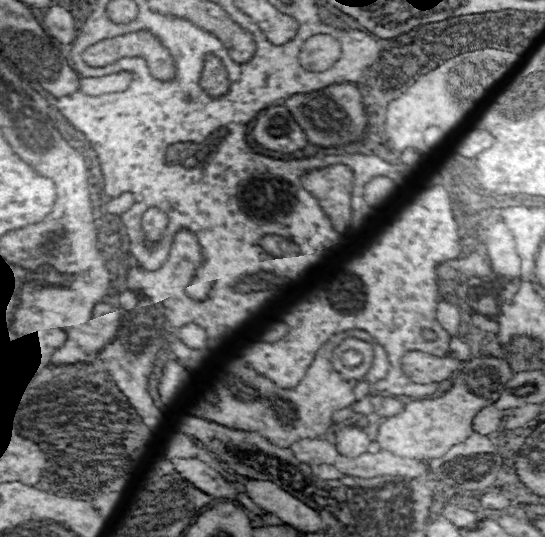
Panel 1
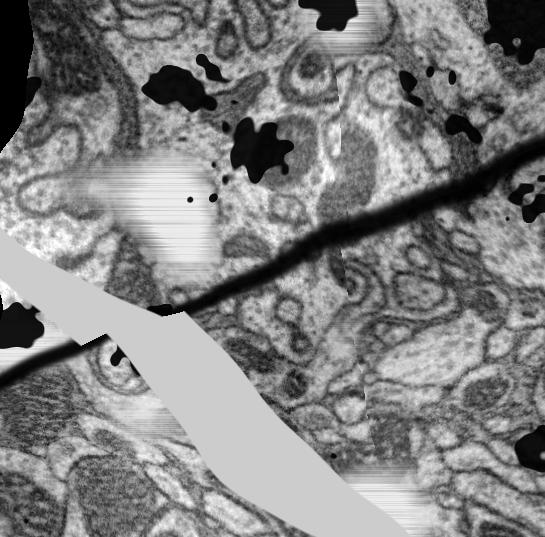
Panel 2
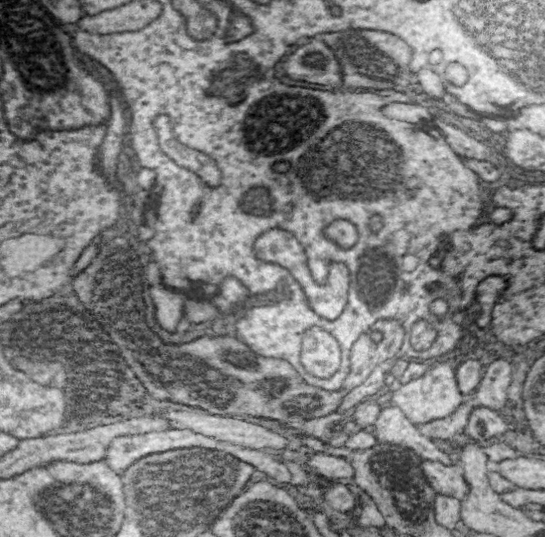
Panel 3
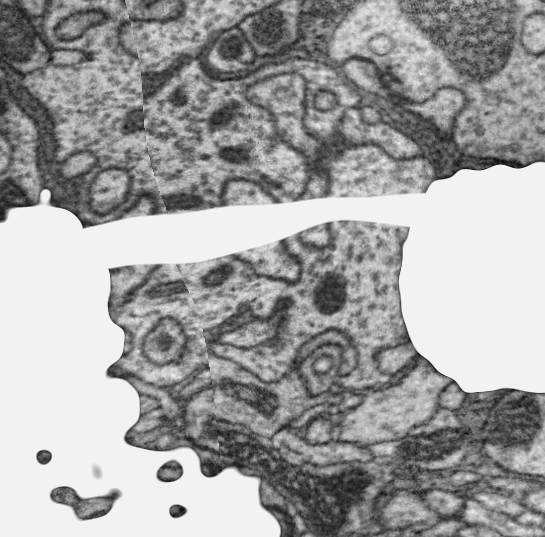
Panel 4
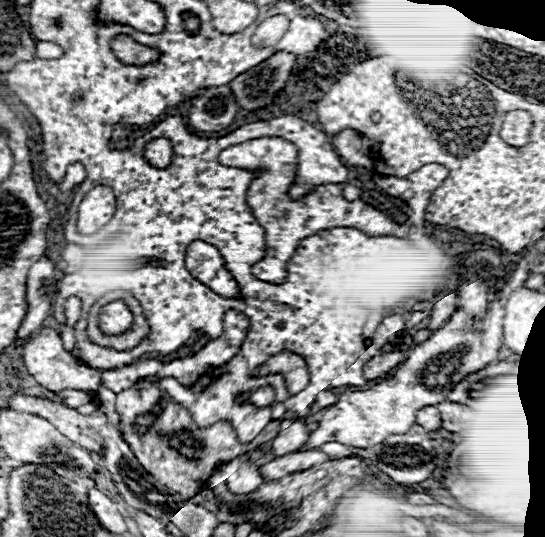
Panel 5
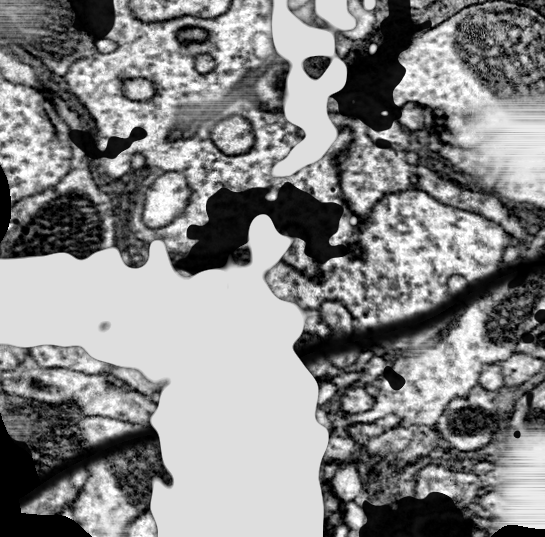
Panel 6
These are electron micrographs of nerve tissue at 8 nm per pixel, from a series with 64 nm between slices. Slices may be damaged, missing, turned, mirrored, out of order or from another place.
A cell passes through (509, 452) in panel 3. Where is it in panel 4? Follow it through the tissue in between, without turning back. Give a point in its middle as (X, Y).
(461, 478)

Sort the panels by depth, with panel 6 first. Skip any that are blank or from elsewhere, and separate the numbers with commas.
6, 5, 4, 1, 2, 3

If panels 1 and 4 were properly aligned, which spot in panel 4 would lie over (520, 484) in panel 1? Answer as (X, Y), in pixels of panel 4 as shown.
(492, 459)

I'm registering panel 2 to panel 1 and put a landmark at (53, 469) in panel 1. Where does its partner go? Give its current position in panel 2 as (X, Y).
(3, 427)

